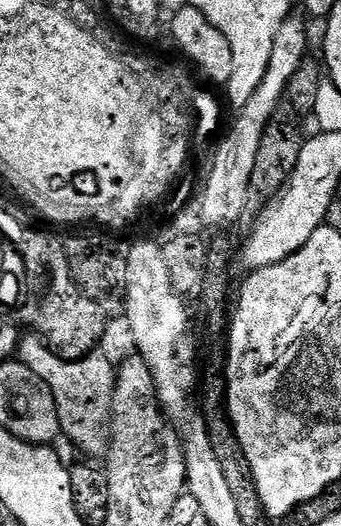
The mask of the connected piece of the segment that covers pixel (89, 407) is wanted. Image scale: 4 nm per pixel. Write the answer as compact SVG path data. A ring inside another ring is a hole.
M37 333L26 334L17 350L17 359L53 391L62 436L68 437L81 452L100 455L106 454L109 449L109 422L117 376L116 366L103 352L95 350L81 361L63 360L48 348Z

